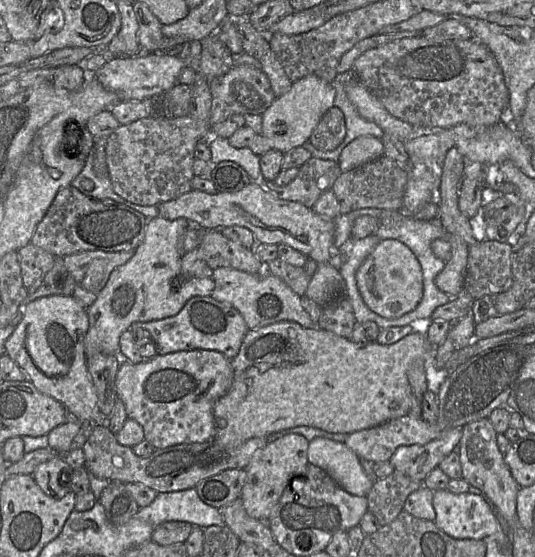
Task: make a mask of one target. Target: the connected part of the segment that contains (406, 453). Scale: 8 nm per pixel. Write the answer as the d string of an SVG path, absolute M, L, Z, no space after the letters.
M463 427L450 429L443 436L425 445L405 445L396 449L390 458L394 471L414 480L423 481L439 463L453 452L462 437Z

